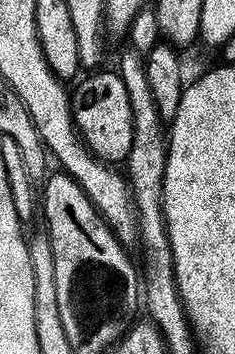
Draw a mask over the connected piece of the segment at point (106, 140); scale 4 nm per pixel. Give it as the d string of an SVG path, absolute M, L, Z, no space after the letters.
M113 71L113 73L93 73L86 81L80 81L76 82L76 84L78 83L77 90L75 88L72 90L71 104L73 106L73 123L81 140L98 160L104 163L124 162L131 151L131 139L133 138L133 108L124 79L120 72Z

